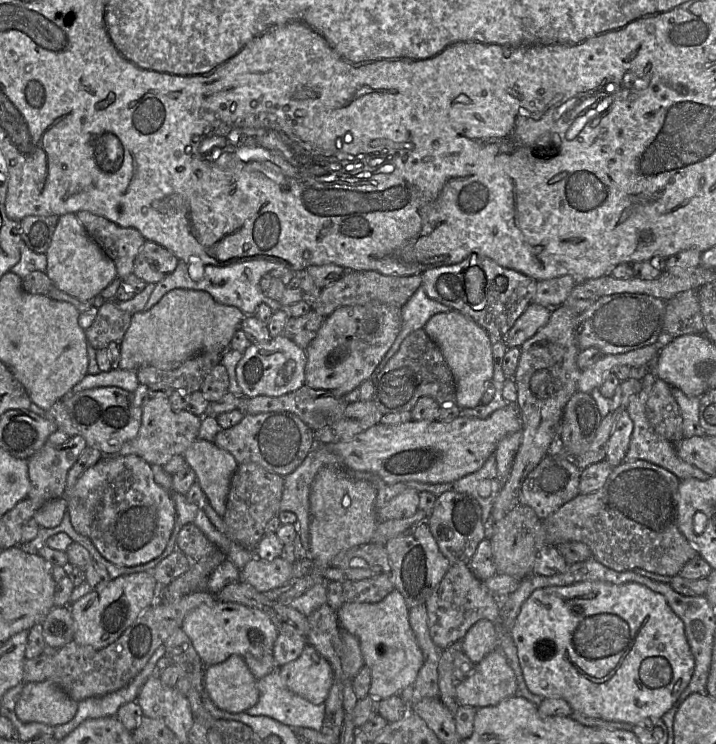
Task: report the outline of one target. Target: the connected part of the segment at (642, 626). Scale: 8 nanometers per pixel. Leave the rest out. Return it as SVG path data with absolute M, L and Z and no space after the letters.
M583 581L566 586L538 588L521 606L510 634L517 649L519 664L529 691L543 699L562 698L567 701L572 711L592 718L626 722L632 725L647 718L661 718L687 687L694 671L694 657L684 633L682 620L672 611L663 595L635 582L612 584L601 581Z

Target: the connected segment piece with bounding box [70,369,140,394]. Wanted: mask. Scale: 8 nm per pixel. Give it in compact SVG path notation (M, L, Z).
M112 369L109 372L101 371L97 375L87 374L72 388L70 394L101 387L118 387L134 394L139 384L136 371Z

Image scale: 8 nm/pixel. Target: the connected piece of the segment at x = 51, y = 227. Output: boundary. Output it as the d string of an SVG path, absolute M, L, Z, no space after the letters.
M26 216L20 222L21 238L35 253L45 254L49 248L59 216Z

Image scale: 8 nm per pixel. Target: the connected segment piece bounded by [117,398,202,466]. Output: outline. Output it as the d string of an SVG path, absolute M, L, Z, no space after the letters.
M168 398L150 399L142 408L142 421L138 435L125 443L117 455L134 454L150 465L166 465L174 456L183 455L187 448L198 439L201 417L186 410L175 412Z

